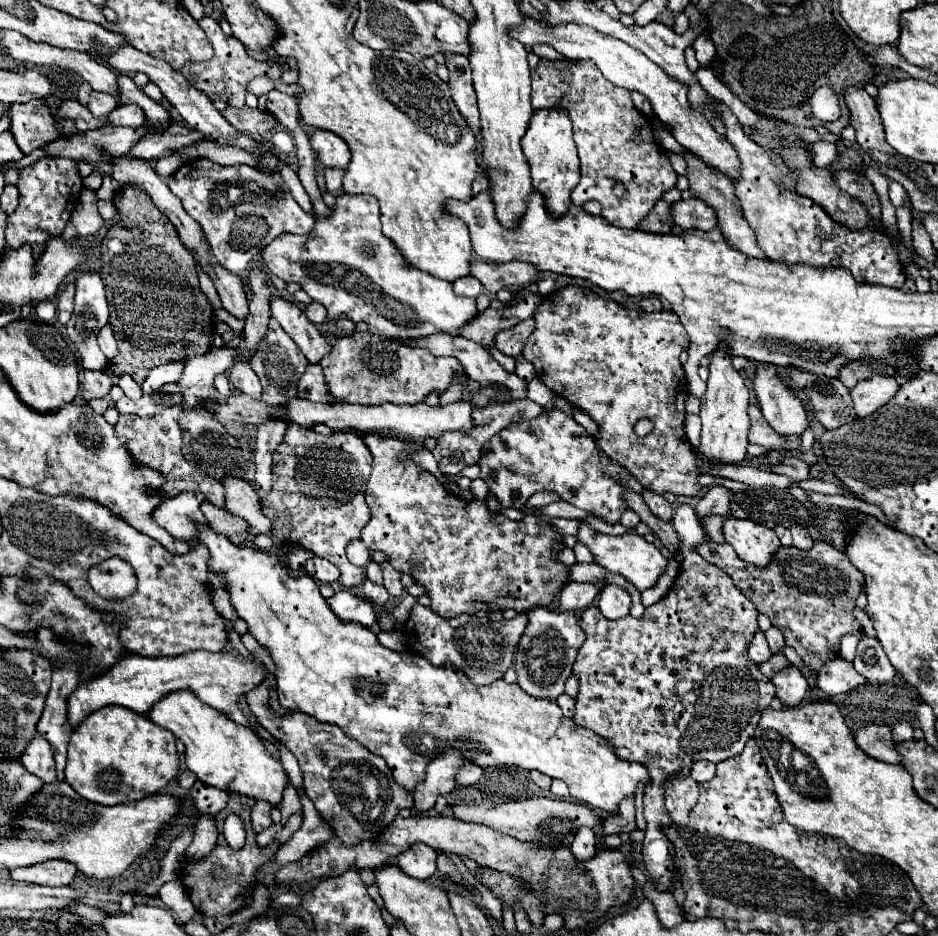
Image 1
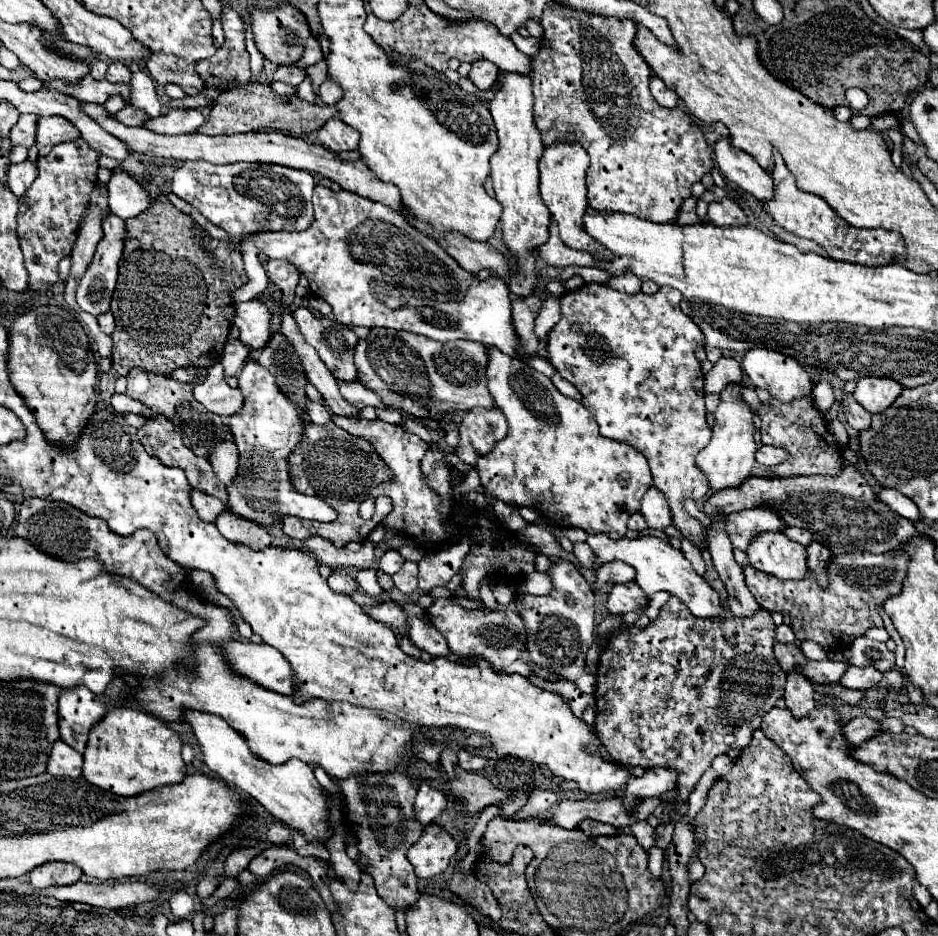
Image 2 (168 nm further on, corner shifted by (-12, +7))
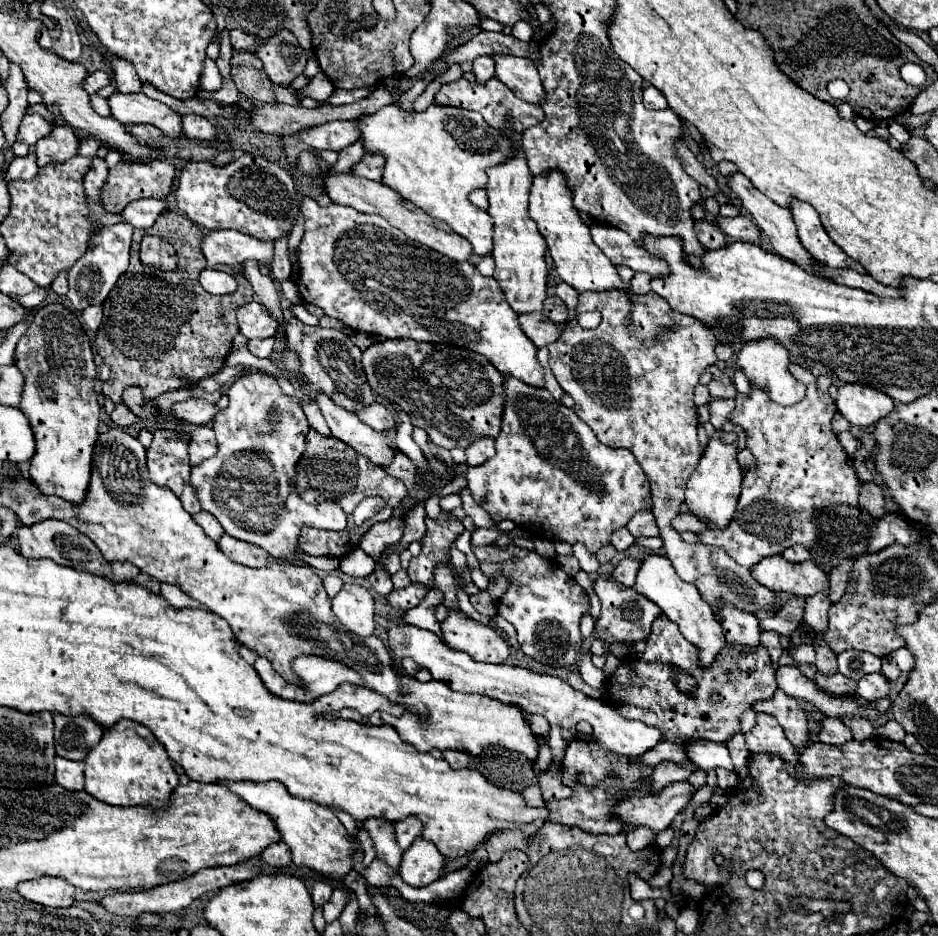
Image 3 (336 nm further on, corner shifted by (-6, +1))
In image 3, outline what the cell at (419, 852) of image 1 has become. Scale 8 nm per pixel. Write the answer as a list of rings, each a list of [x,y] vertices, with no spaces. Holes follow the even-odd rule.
[[[416,837],[402,857],[400,877],[412,887],[430,885],[432,881],[442,877],[444,859],[446,857],[436,849],[436,845],[424,841],[424,837]]]

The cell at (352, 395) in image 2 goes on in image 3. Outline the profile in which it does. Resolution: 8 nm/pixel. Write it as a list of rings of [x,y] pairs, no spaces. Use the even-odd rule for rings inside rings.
[[[372,403],[368,407],[362,407],[360,411],[356,411],[356,415],[360,417],[360,421],[364,421],[366,425],[370,425],[376,431],[384,431],[384,429],[396,427],[392,411],[386,409],[382,403]]]

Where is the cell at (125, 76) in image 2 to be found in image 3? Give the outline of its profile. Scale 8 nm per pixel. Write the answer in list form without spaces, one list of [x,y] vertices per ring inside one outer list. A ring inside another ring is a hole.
[[[94,71],[94,73],[88,75],[88,79],[84,83],[84,89],[92,95],[92,93],[96,93],[98,89],[102,89],[106,85],[110,85],[110,75],[106,71]]]

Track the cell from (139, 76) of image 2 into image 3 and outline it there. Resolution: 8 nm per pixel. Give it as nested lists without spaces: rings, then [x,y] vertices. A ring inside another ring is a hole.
[[[108,53],[104,59],[108,59],[110,65],[114,65],[112,75],[114,75],[116,89],[120,93],[140,93],[142,91],[142,81],[138,79],[134,67],[128,61],[124,61],[124,59],[120,59],[120,57],[112,55],[112,53]]]

